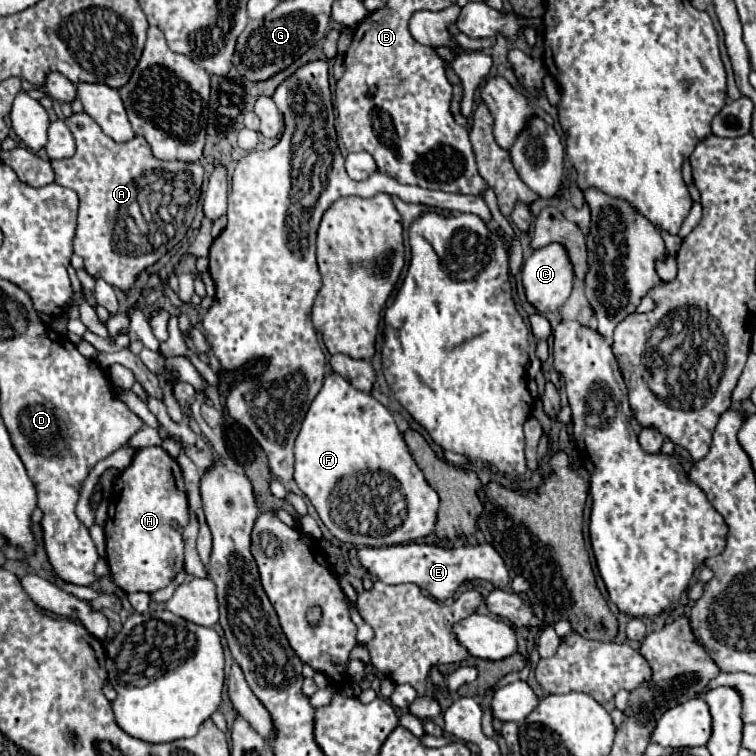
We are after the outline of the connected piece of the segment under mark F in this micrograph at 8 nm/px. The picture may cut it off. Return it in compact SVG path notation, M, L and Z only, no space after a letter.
M337 373L325 377L295 439L295 481L339 541L389 547L435 531L439 497L415 465L393 415Z

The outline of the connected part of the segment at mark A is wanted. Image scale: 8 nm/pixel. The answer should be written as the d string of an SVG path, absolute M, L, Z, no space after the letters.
M73 113L65 123L75 137L77 151L69 159L51 161L51 167L55 171L55 183L73 189L79 197L77 233L73 243L75 253L83 257L89 275L101 277L115 289L129 293L135 287L139 273L157 263L185 237L197 209L203 167L201 163L159 161L153 157L149 143L139 135L129 143L115 143L87 113Z

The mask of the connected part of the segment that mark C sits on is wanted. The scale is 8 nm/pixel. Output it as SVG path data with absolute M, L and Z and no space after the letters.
M551 243L543 249L533 251L533 255L529 259L525 259L525 263L521 267L521 281L523 281L527 301L537 311L541 311L541 313L557 311L567 301L571 287L573 287L573 267L567 259L565 247L559 243Z

